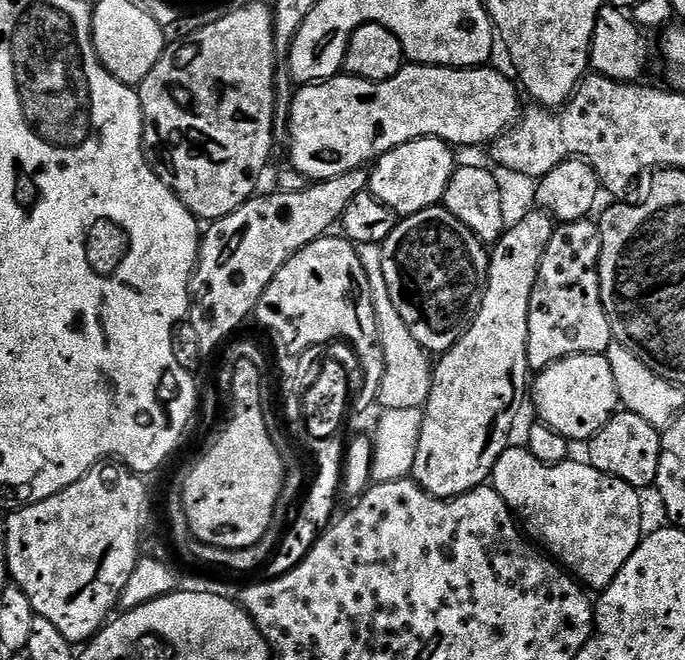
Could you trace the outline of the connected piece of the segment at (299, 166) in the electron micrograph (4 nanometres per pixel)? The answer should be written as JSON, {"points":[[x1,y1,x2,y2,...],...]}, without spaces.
{"points":[[413,63,389,80,360,80,357,76,341,74,331,80,305,84,295,89,288,115,286,143,288,156,292,159,289,160,291,167,315,182,363,169,390,150,427,136,444,140,450,146,487,145,512,127,522,111,521,93,513,84,502,73,495,72,492,66,437,68]]}

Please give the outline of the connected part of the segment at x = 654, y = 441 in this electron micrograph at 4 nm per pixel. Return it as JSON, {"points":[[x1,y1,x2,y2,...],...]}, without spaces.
{"points":[[627,410,617,411,616,415,598,430,588,441,590,448,590,464,599,472,618,478,637,490,651,489,656,483,658,474,658,458,660,457,661,433,646,418,638,418,638,414]]}

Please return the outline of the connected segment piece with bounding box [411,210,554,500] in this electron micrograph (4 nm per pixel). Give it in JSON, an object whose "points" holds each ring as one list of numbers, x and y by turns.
{"points":[[533,210,526,218,522,219,517,225,505,227,504,233,500,235,499,240,491,245,488,258,488,276,484,279,484,294,480,297,480,309,478,314,472,319,472,324,461,334,455,346,448,349,439,357,440,361,435,361,432,370,432,389,430,398,425,402,424,421,422,422,422,434,418,438,418,454,414,454,414,466,412,467,411,479,415,480,417,486,423,492,429,492,439,500,452,500,456,496,461,496,467,492,472,492,475,488,487,485,489,483,494,466,498,458,510,447,508,435,512,432,512,427,516,424,516,407,520,404,520,395,525,395,526,389,530,384,530,369,528,366,528,355,526,354,526,342,528,341,528,319,530,318,530,294,534,290,534,282,538,278,538,266,542,262,542,254,552,237,554,221,547,212,543,210]]}

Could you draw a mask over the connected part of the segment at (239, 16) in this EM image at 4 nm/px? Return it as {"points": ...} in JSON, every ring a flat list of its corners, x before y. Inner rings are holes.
{"points":[[244,4,241,8,236,8,233,12,224,12,212,25,200,28,179,43,169,43,161,54,160,60,146,74,146,78,138,86,140,93,140,105,144,111,144,123,156,127,156,136,160,139,160,148,164,151,166,159,172,163,172,180,170,187,175,192,176,197,192,211,192,215,201,222,211,222,221,220,226,214,238,210,246,201,257,195,256,183,260,180,260,175,264,172,264,167,268,164,268,159,272,156,272,140,274,141,274,118,276,117,276,35,274,34,273,9,264,4]]}

